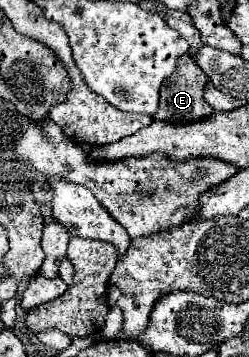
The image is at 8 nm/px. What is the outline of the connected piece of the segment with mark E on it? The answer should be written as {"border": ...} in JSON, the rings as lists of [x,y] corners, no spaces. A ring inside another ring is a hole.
{"border":[[[183,54],[177,60],[175,72],[163,82],[163,88],[159,90],[159,110],[155,114],[155,120],[165,122],[195,122],[199,118],[205,118],[213,112],[213,108],[203,100],[203,88],[209,80],[203,76],[203,70],[195,64],[195,60],[189,54]]]}

